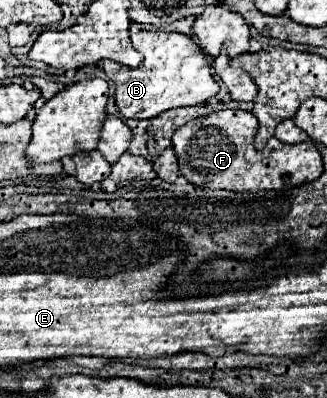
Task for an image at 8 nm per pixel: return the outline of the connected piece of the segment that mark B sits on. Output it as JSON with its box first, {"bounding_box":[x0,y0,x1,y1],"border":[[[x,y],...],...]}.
{"bounding_box":[101,31,219,119],"border":[[[133,31],[133,47],[145,57],[145,61],[137,69],[129,69],[115,61],[101,61],[107,79],[115,83],[115,107],[125,119],[153,119],[163,111],[175,107],[189,107],[189,105],[203,105],[209,97],[217,95],[219,85],[211,75],[211,67],[207,57],[197,49],[195,41],[189,35],[181,33],[165,33],[165,31]]]}

